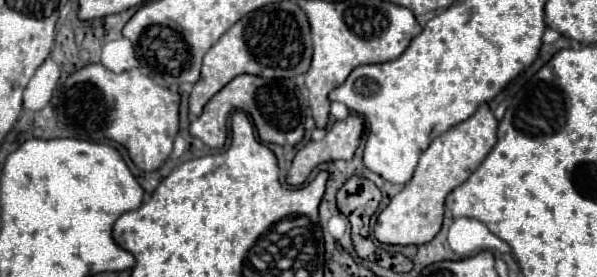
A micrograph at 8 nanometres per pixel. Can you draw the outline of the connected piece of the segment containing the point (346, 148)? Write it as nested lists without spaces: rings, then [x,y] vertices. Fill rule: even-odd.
[[[351,113],[347,119],[337,121],[321,141],[309,141],[297,151],[291,169],[287,173],[289,185],[301,185],[309,173],[323,161],[349,161],[361,143],[363,117]]]

